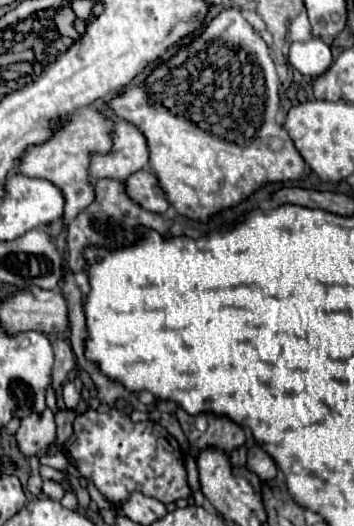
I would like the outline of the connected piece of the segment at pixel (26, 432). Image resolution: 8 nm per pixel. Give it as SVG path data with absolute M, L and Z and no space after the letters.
M49 408L41 414L31 414L21 420L17 430L17 444L21 452L29 458L37 454L41 448L49 446L55 440L55 418Z

